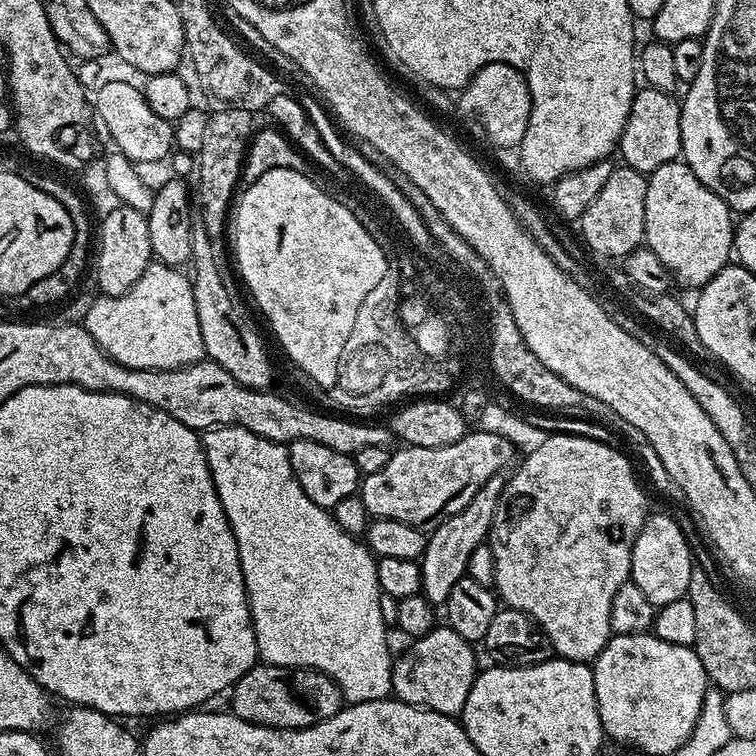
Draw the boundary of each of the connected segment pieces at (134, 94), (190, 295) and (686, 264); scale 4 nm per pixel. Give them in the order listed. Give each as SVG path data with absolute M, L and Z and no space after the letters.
M111 82L100 93L102 100L102 122L116 144L115 149L121 152L133 164L152 164L160 160L165 161L173 151L174 129L173 123L166 121L152 112L148 106L143 91L123 82Z
M153 262L142 274L142 278L138 278L138 282L134 282L134 286L130 290L126 290L126 294L119 297L97 295L97 300L88 308L88 313L82 319L82 327L91 334L96 345L111 358L117 360L122 366L127 368L186 368L189 364L197 364L199 360L205 359L205 352L202 342L202 333L199 330L198 313L195 310L194 290L192 289L192 280L179 267L172 267L168 264Z
M683 159L672 160L666 166L658 166L658 170L648 176L644 244L654 250L654 254L658 254L658 262L662 262L677 285L699 290L730 263L734 252L734 213L721 196L714 194L714 190L697 178L694 170L690 170Z

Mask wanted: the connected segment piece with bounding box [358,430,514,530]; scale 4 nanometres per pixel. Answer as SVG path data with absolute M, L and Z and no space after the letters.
M472 430L460 441L452 445L438 446L427 449L426 446L400 446L392 452L390 462L377 470L375 474L363 477L358 485L358 494L366 506L369 517L381 520L382 518L394 518L398 522L406 522L406 526L414 526L421 530L431 530L438 527L446 518L458 514L474 494L486 482L490 482L492 476L501 475L508 463L513 463L513 444L506 438L498 437L496 434L486 433L479 430Z

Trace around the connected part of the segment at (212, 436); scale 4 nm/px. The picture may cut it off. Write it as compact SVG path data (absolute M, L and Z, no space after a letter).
M237 424L207 429L202 443L222 510L238 542L259 659L283 668L312 668L324 672L339 686L348 704L389 699L393 695L394 652L388 649L389 629L379 606L377 557L369 552L367 543L346 534L329 509L310 502L290 466L285 445L239 428Z

